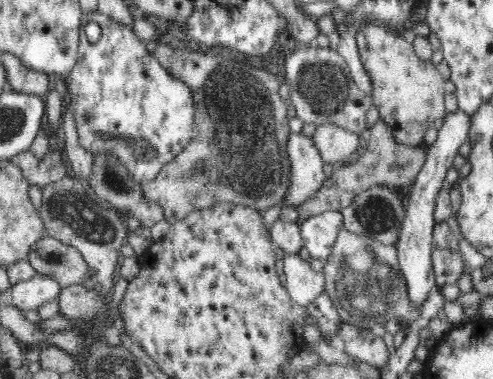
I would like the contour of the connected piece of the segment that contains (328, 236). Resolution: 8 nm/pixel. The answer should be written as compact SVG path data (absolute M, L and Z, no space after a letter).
M335 209L326 210L308 217L298 224L301 230L303 244L310 256L326 261L333 251L336 236L343 226L343 213Z

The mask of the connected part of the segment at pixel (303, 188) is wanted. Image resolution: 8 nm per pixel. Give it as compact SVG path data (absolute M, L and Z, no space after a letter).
M302 133L290 134L287 140L286 150L290 159L290 191L284 204L276 204L276 208L261 210L264 218L264 226L270 229L274 221L279 217L284 207L296 208L304 204L304 200L310 200L322 186L325 180L323 158L316 148L313 138Z

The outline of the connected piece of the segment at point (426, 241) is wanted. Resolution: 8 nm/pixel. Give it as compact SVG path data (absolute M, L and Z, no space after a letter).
M454 111L449 115L444 114L445 120L438 132L437 139L425 150L426 160L418 172L414 182L406 190L409 193L408 208L405 211L403 227L400 229L399 239L396 242L397 257L401 274L406 281L406 303L421 310L421 304L428 298L432 288L438 284L435 281L432 263L432 234L434 232L435 198L444 182L448 169L454 166L458 155L458 148L466 142L469 137L471 126L470 116L464 111Z

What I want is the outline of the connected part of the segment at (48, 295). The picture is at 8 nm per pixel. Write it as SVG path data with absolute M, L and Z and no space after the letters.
M36 274L19 281L9 288L14 306L20 310L37 310L42 304L56 300L60 294L60 283L48 275Z

